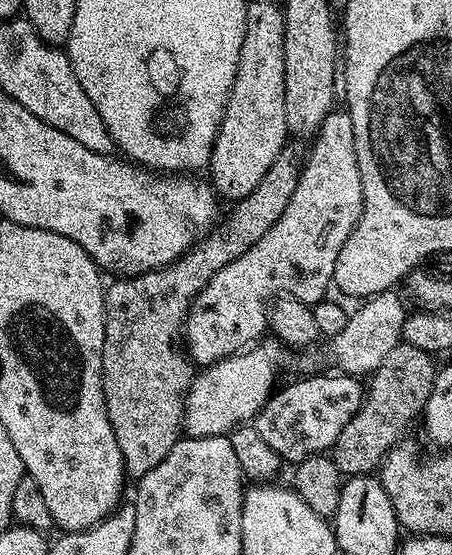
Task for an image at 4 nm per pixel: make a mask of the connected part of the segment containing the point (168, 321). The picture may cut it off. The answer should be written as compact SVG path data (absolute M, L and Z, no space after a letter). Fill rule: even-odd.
M296 140L285 142L284 147L282 147L278 152L274 164L270 164L270 169L266 172L266 176L262 176L262 180L258 180L258 188L254 188L254 192L250 192L250 196L239 199L239 201L233 205L236 207L229 212L228 219L226 219L225 222L223 219L223 221L213 229L210 236L197 242L188 253L181 256L178 260L174 260L169 264L169 266L164 266L160 270L151 270L145 274L120 276L107 283L104 292L104 343L102 344L104 399L106 400L106 412L110 416L110 424L114 428L116 438L119 440L120 447L122 448L124 469L129 479L138 480L142 476L146 476L146 472L150 472L150 468L158 468L158 464L162 464L162 460L166 460L170 448L174 448L174 444L180 441L184 428L184 401L188 395L188 389L192 386L192 379L194 377L194 363L182 349L182 331L184 328L184 322L188 319L189 305L194 299L196 299L198 292L202 292L202 288L208 286L208 282L216 275L218 268L226 268L226 264L230 264L238 256L250 252L250 248L254 244L258 244L258 240L262 240L262 236L266 236L266 232L270 232L270 228L274 228L274 224L278 224L278 216L282 216L282 212L286 212L286 204L290 204L290 196L294 196L294 188L298 188L298 180L300 179L300 173L304 167L306 150L305 147L302 148L299 145L303 146Z

